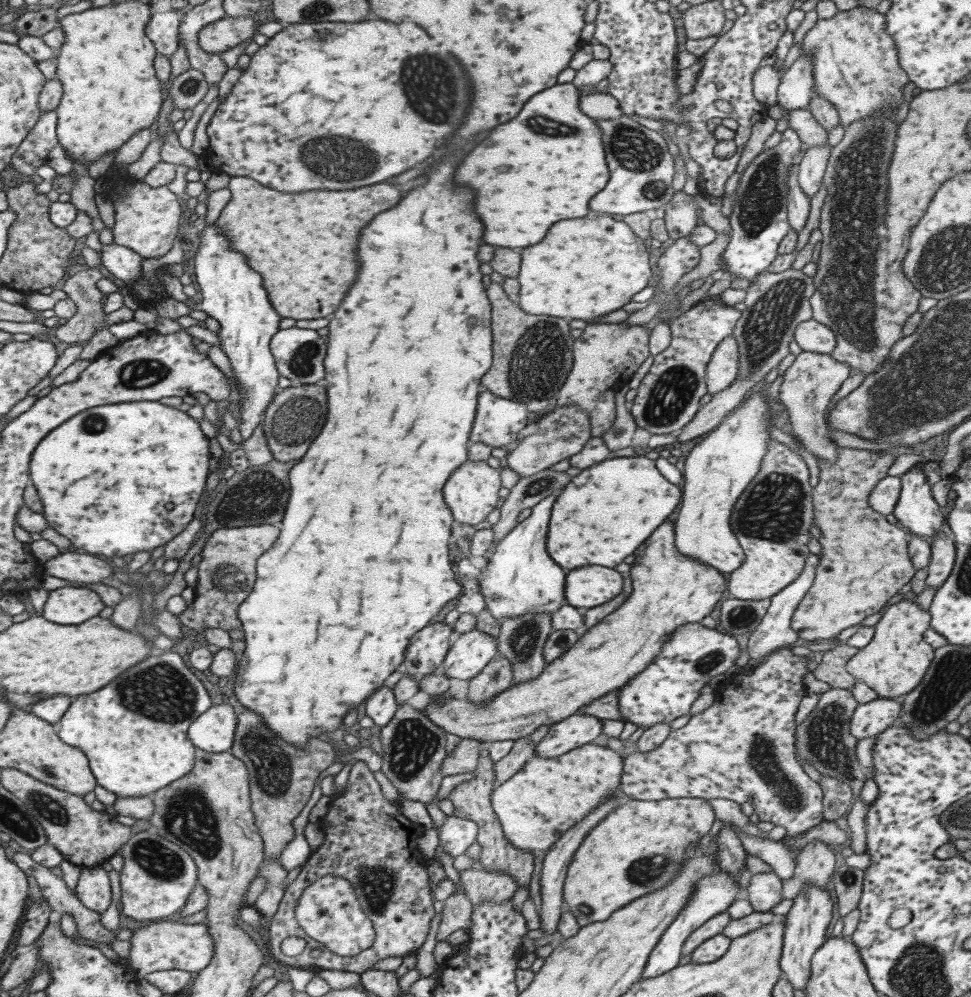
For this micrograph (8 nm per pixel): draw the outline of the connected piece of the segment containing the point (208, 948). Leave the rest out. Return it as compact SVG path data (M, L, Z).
M152 921L146 926L137 929L129 939L131 949L127 957L127 965L134 970L137 979L147 974L162 970L184 970L184 972L199 973L203 970L213 954L214 942L204 923L187 924L179 921Z

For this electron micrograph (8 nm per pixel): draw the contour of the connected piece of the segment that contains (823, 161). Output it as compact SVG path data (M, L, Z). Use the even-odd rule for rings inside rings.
M809 147L801 160L796 163L796 179L800 189L810 199L822 186L822 176L829 158L831 147Z

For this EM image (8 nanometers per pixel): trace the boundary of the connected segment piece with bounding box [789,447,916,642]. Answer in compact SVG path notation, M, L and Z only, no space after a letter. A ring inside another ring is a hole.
M838 447L836 459L828 462L824 458L816 458L818 462L818 483L811 490L811 504L813 512L811 524L819 528L820 537L817 539L821 547L815 577L809 590L797 603L790 618L789 626L798 638L804 641L819 641L835 639L848 627L854 626L881 610L884 604L897 590L907 584L916 573L907 555L909 536L899 526L888 524L885 515L881 515L869 506L867 497L869 492L887 476L887 469L896 457L894 451L876 451L863 449L845 449Z

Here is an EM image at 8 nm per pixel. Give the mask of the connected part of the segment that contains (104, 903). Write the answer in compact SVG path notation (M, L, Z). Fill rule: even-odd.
M101 866L80 867L74 894L89 910L102 913L111 903L107 873Z

